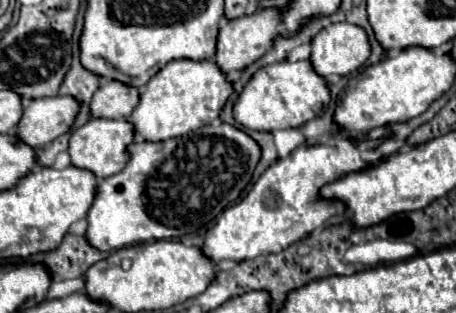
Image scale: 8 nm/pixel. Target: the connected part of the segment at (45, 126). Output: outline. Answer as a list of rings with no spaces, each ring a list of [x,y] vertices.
[[[44,97],[22,101],[22,117],[16,125],[20,141],[40,149],[64,135],[78,113],[80,103],[74,97]]]

